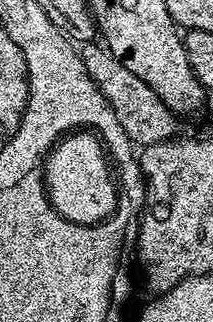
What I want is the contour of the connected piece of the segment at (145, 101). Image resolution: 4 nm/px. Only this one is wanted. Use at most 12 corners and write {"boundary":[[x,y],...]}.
{"boundary":[[95,42],[80,56],[132,143],[176,135],[176,115]]}

